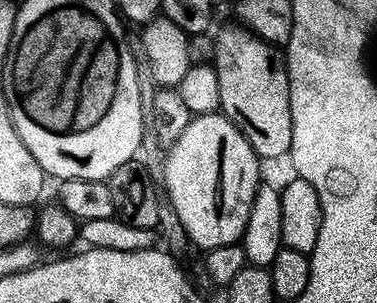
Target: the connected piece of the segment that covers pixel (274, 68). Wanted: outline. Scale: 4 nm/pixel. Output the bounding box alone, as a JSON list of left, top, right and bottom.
[212,23,292,159]

